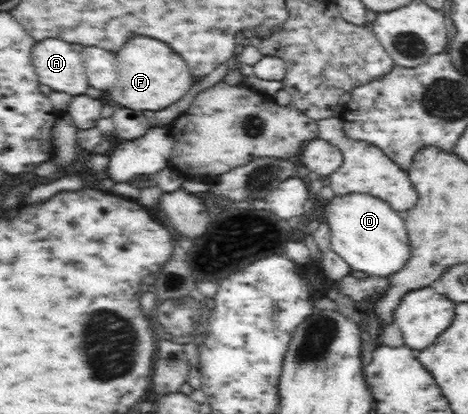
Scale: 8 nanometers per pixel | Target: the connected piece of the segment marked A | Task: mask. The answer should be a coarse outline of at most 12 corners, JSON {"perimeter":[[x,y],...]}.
{"perimeter":[[40,40],[32,59],[40,84],[72,96],[89,80],[76,45]]}

